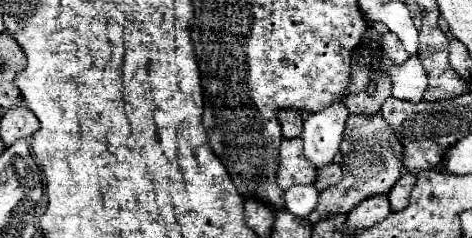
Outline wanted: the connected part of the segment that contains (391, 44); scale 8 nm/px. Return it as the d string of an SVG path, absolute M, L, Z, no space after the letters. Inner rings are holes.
M388 31L388 33L384 33L384 35L382 35L382 47L384 47L386 55L388 55L396 65L400 65L400 63L408 61L408 57L410 57L410 55L406 53L406 49L402 47L400 39L398 39L392 31Z

